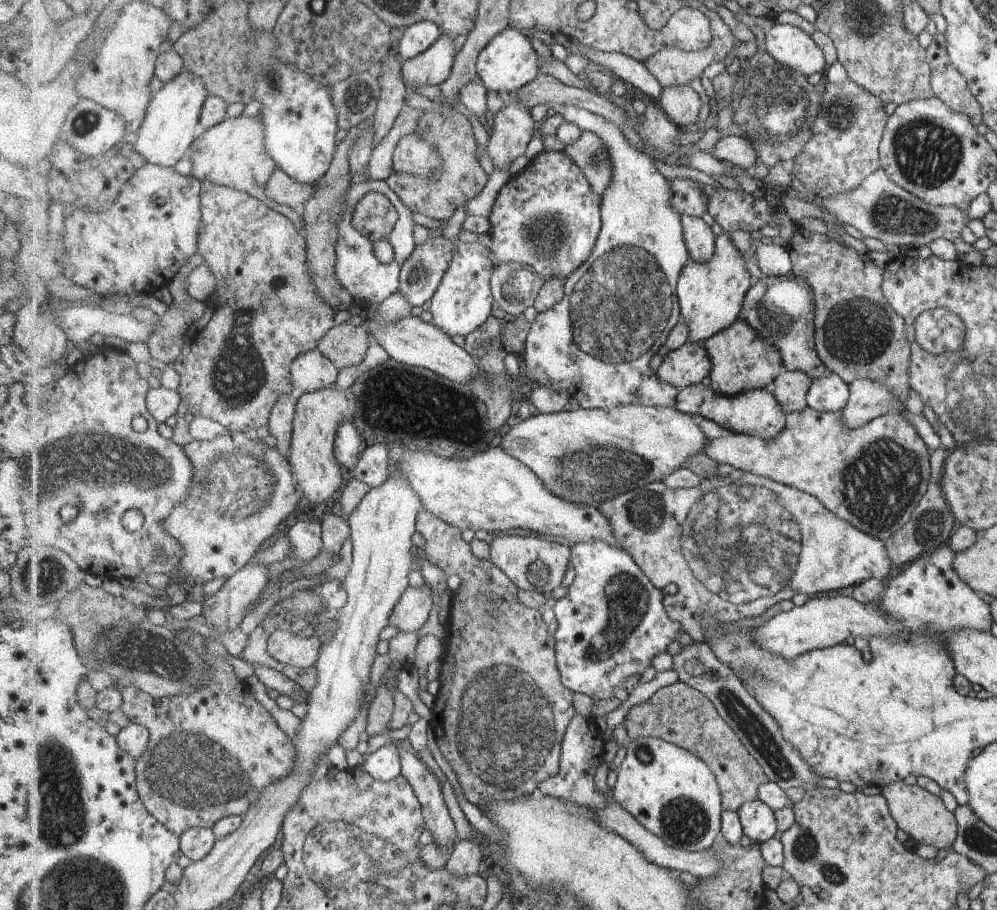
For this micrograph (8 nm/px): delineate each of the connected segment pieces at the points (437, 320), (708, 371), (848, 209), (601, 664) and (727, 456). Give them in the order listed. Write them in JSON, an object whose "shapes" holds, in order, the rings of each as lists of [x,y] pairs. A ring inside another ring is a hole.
{"shapes":[[[[458,242],[457,252],[444,280],[430,302],[432,323],[451,334],[468,335],[496,313],[491,274],[494,271],[491,248],[481,243]]],[[[689,340],[681,348],[670,351],[657,371],[663,382],[680,389],[708,382],[712,374],[712,360],[707,344]]],[[[879,167],[859,188],[838,197],[817,197],[813,194],[799,195],[807,201],[827,209],[835,215],[838,222],[849,224],[859,230],[864,236],[875,238],[884,243],[895,246],[908,246],[916,248],[932,243],[935,239],[952,241],[959,236],[959,232],[967,226],[967,211],[954,206],[928,205],[917,198],[913,193],[907,192],[900,185],[889,180],[887,174]]],[[[592,540],[588,543],[579,543],[572,546],[572,563],[576,566],[576,577],[573,584],[568,588],[566,595],[557,600],[554,606],[556,622],[558,624],[554,637],[556,640],[556,653],[558,667],[562,674],[563,684],[573,692],[585,694],[595,700],[611,700],[615,698],[615,688],[623,688],[627,686],[629,678],[633,678],[635,674],[641,674],[652,666],[656,660],[656,656],[663,655],[669,650],[669,646],[679,640],[679,633],[683,631],[682,624],[673,620],[668,613],[666,604],[664,603],[664,594],[653,584],[653,581],[645,574],[644,569],[637,564],[632,555],[623,548],[619,548],[605,541]]],[[[807,407],[803,412],[788,414],[787,428],[779,437],[762,439],[758,436],[734,433],[729,437],[711,439],[705,454],[723,462],[754,472],[762,477],[800,488],[816,496],[839,518],[877,537],[881,542],[900,530],[911,518],[919,499],[925,494],[929,478],[929,448],[916,428],[899,412],[879,415],[864,427],[851,428],[844,421],[844,412],[821,412]]]]}

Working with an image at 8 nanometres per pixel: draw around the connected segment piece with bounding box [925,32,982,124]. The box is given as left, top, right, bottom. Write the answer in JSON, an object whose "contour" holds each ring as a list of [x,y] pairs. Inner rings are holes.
{"contour":[[[936,32],[925,52],[931,68],[933,96],[944,101],[955,112],[966,114],[973,124],[981,123],[980,104],[973,98],[963,77],[948,59],[944,33]]]}

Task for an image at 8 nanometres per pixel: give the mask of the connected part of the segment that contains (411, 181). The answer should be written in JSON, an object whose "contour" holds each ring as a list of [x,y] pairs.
{"contour":[[[424,110],[424,117],[420,120],[417,131],[421,131],[423,136],[428,136],[438,144],[438,150],[444,154],[445,168],[441,174],[427,174],[426,177],[394,172],[386,183],[413,212],[442,220],[444,223],[463,202],[468,202],[483,192],[489,182],[489,174],[483,170],[475,154],[478,146],[473,134],[473,124],[457,110],[447,115],[436,110]]]}

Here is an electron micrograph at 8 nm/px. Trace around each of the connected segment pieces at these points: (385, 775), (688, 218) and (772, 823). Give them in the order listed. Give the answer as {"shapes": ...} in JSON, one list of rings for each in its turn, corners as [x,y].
{"shapes":[[[[392,744],[383,745],[374,753],[367,755],[360,766],[375,780],[391,782],[402,774],[402,760],[397,747]]],[[[685,213],[683,215],[684,237],[691,259],[708,263],[716,251],[716,237],[703,218]]],[[[761,799],[746,802],[738,810],[744,828],[744,834],[762,844],[769,839],[779,835],[777,831],[777,820],[775,812]]]]}

